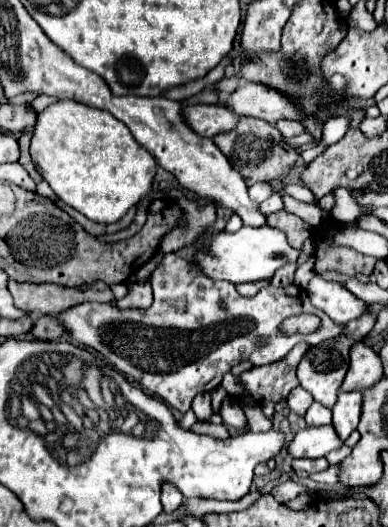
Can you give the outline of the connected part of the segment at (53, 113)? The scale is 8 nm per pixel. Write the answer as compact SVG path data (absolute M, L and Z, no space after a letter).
M60 99L36 115L36 125L32 131L30 155L36 171L48 181L52 191L70 207L86 215L96 223L114 223L130 207L134 207L152 189L152 179L156 173L156 159L132 137L122 121L102 109L92 109L90 105L80 105L72 99Z

